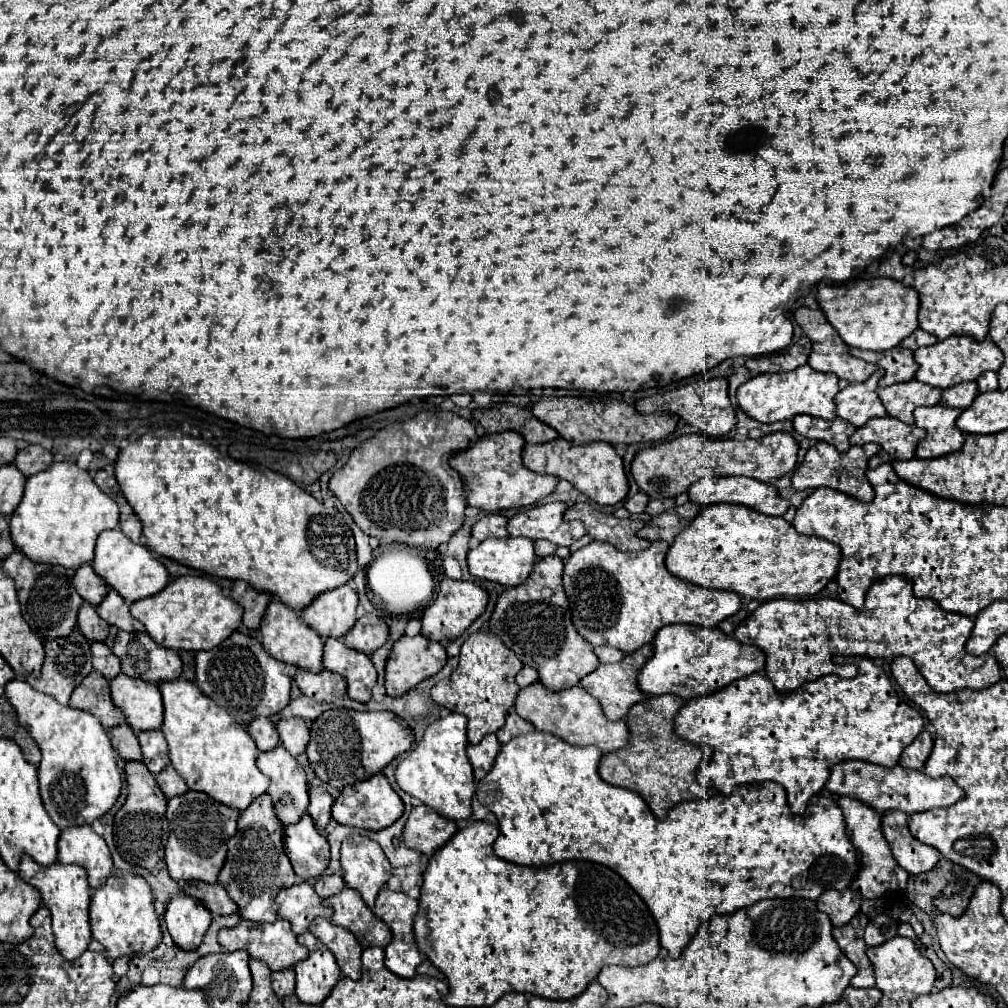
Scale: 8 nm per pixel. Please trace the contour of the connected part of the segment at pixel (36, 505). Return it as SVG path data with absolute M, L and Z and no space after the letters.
M62 461L52 463L46 471L26 479L24 497L10 517L10 535L16 549L22 555L34 559L34 563L50 563L62 565L66 569L78 569L80 565L92 561L96 537L106 529L114 529L116 525L118 525L118 505L98 489L88 471L80 469L74 461Z

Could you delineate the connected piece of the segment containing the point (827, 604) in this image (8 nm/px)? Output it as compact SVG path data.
M888 575L886 579L870 585L864 597L864 607L854 609L840 599L822 597L821 599L786 599L776 598L760 605L746 621L742 621L734 637L740 643L756 645L766 655L766 677L778 687L778 691L794 691L800 685L814 681L822 675L832 673L834 655L854 655L854 657L910 657L918 671L928 679L928 685L940 693L952 693L956 689L986 689L1000 681L1000 665L994 655L968 655L964 645L970 637L974 621L966 615L946 613L932 599L918 599L912 593L912 583L902 575Z

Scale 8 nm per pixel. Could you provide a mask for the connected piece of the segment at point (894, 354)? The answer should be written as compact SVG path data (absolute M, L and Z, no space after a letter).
M894 347L890 351L878 353L878 351L860 351L850 349L850 353L858 359L864 359L868 363L876 363L886 371L886 375L880 379L880 387L910 381L918 369L918 363L914 361L914 353L904 347Z

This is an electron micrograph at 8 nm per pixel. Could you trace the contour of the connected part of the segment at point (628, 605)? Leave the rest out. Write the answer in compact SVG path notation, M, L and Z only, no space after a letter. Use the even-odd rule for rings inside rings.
M592 541L570 555L568 563L564 565L564 591L570 601L570 611L572 611L572 621L576 625L576 631L588 643L610 645L624 653L634 653L642 645L652 643L654 635L664 625L696 623L704 627L718 627L718 623L722 623L726 617L734 615L740 609L740 597L736 593L698 587L674 577L664 565L668 547L670 545L666 541L652 541L646 551L624 553L610 543Z

